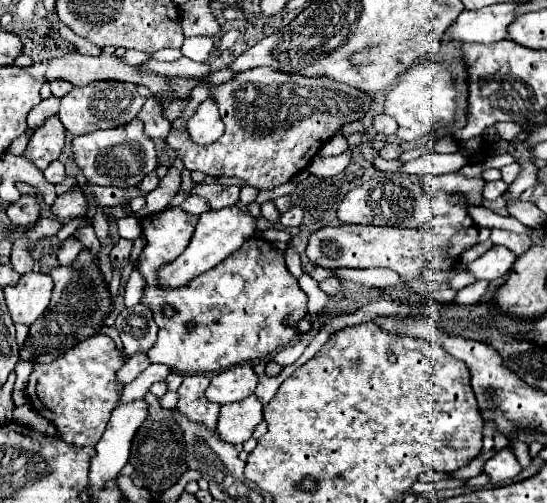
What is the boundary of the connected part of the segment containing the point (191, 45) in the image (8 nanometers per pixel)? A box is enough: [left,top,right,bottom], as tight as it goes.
[182,36,214,62]

